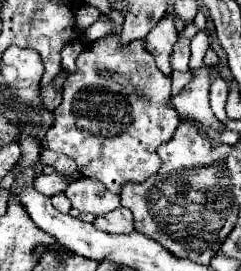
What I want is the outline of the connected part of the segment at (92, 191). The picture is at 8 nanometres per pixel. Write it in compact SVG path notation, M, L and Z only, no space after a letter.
M79 178L67 186L65 196L79 212L91 212L95 216L107 214L119 206L119 196L111 194L99 180Z

